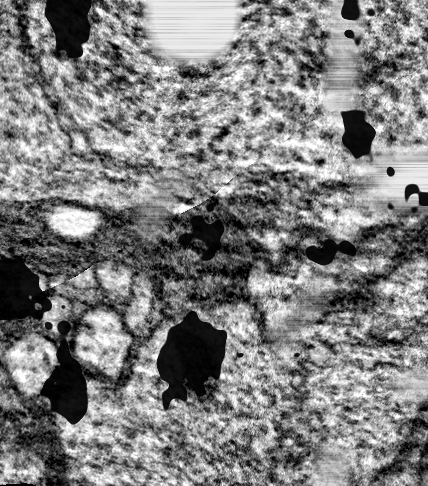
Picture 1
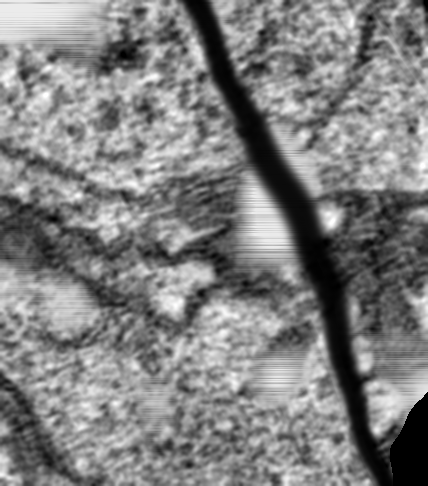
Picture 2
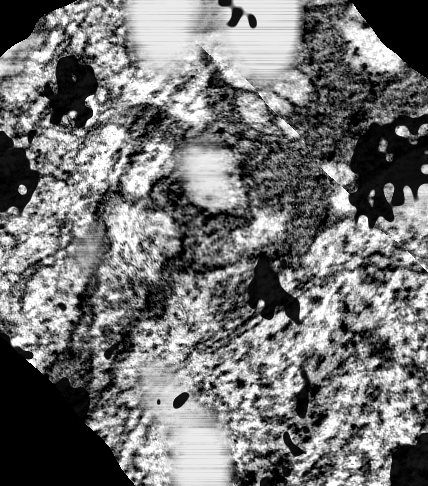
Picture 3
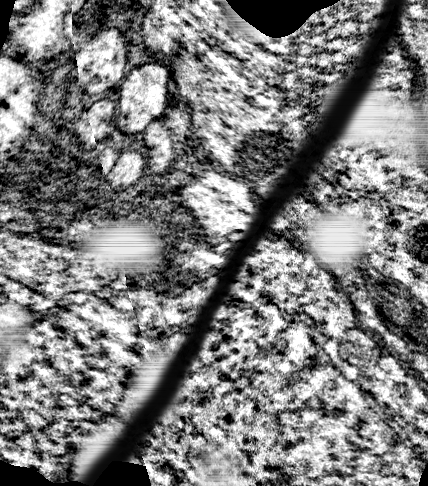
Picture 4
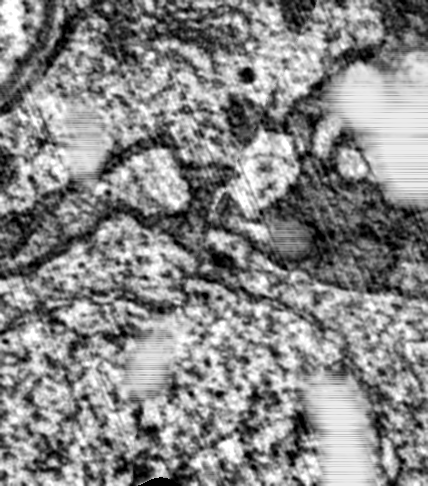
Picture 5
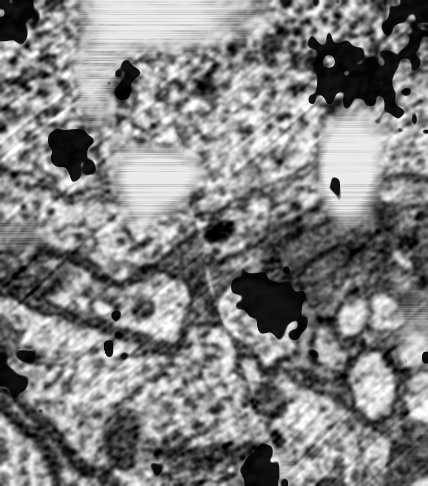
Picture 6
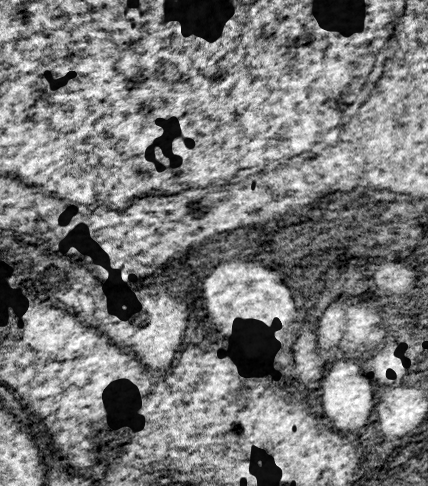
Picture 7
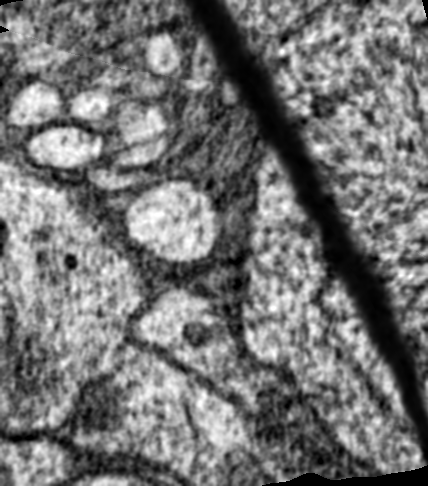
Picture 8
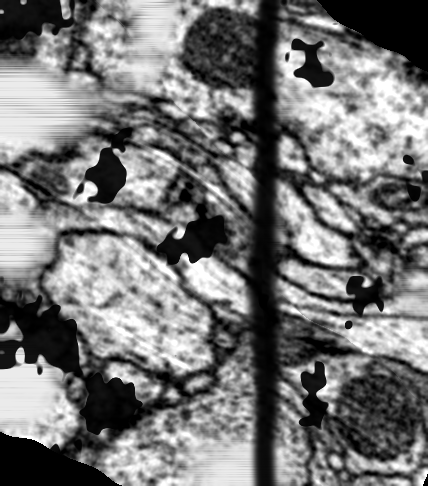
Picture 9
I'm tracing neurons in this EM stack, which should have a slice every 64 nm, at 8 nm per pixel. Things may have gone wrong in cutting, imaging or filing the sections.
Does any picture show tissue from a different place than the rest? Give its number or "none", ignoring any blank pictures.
9

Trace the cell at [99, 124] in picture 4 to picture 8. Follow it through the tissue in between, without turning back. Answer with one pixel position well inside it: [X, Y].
[87, 107]

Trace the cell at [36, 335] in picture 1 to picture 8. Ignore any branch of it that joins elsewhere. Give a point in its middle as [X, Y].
[35, 106]

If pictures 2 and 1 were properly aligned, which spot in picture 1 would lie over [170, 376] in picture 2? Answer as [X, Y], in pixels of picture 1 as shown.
[281, 392]

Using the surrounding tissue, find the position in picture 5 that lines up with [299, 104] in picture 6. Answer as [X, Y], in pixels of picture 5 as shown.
[298, 380]

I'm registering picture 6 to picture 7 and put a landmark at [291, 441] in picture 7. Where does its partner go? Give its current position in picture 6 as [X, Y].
[327, 436]

